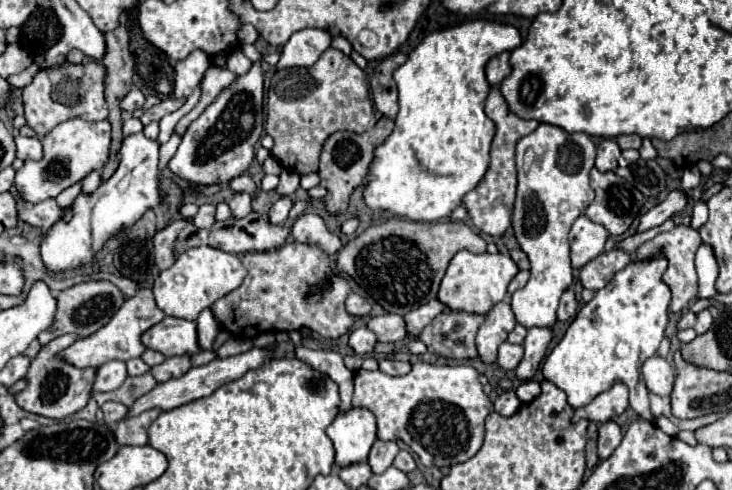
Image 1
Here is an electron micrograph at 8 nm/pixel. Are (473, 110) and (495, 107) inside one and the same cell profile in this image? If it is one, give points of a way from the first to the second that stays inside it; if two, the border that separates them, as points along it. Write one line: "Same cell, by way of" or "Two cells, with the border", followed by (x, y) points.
Two cells, with the border (473, 190), (485, 178), (490, 165), (490, 148), (495, 136), (495, 124), (485, 113), (485, 103), (493, 87)

